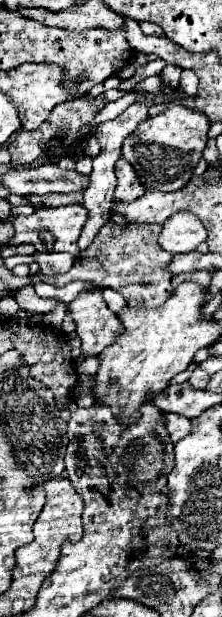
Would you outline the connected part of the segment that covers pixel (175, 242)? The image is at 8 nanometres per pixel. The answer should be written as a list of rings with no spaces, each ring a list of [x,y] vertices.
[[[190,212],[174,214],[168,222],[164,222],[164,228],[158,238],[160,246],[172,254],[192,252],[204,240],[206,240],[206,230],[202,222]]]

